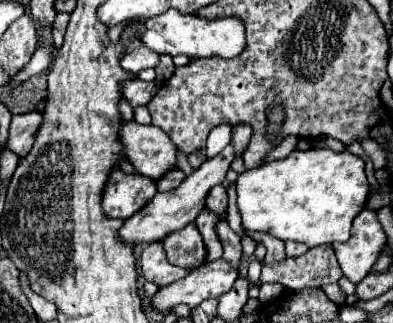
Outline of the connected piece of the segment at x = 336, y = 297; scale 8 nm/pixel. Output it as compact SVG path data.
M337 283L325 285L322 287L323 291L327 295L327 297L333 301L334 303L338 304L339 306L346 305L346 294L342 294L342 290L340 289Z

